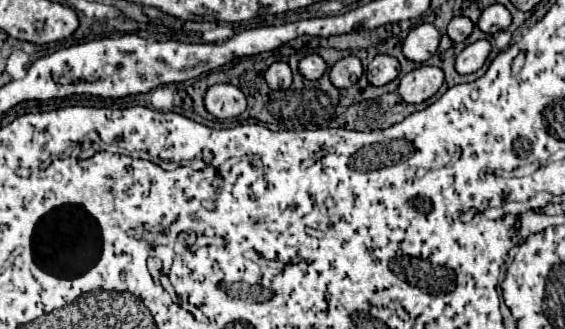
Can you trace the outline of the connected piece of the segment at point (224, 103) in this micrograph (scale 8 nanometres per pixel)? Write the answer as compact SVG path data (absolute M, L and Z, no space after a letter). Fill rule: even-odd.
M215 84L205 94L205 108L219 120L235 118L245 112L245 94L233 84Z

